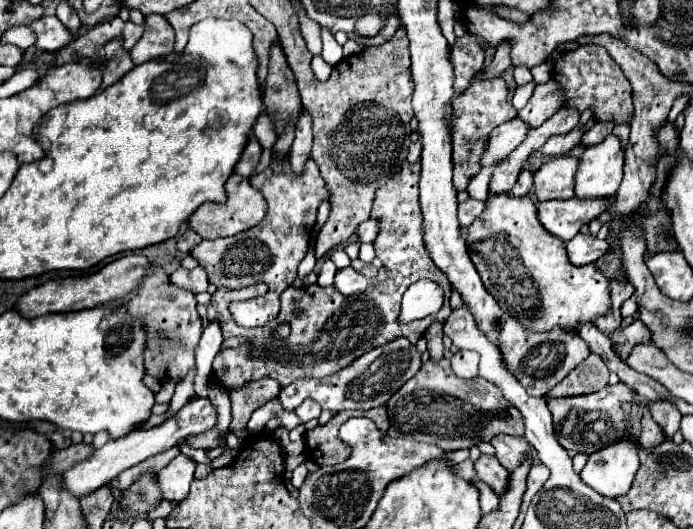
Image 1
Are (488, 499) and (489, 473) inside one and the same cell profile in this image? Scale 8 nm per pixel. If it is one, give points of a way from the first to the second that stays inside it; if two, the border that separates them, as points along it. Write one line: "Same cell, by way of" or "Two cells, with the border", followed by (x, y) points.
Two cells, with the border (477, 478), (480, 479), (480, 481), (487, 483), (488, 487), (491, 487), (492, 491), (495, 491), (496, 495), (500, 496)

